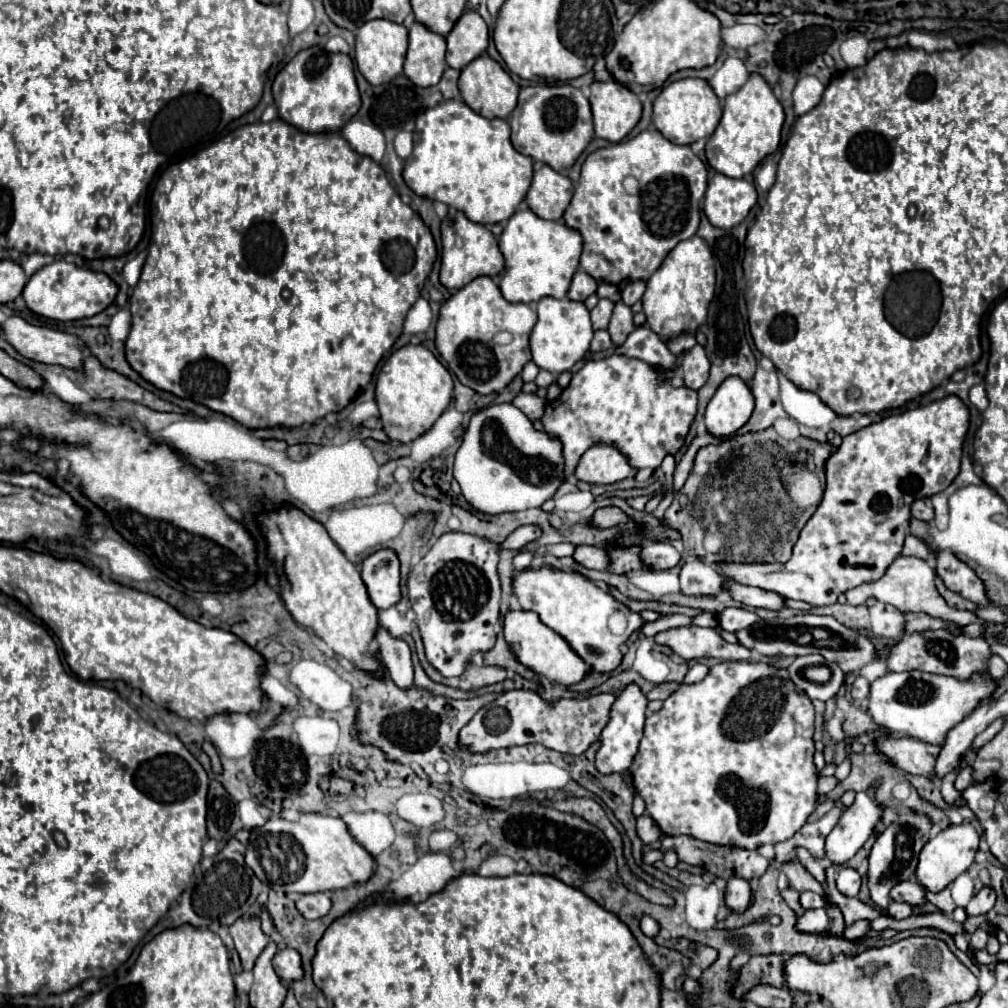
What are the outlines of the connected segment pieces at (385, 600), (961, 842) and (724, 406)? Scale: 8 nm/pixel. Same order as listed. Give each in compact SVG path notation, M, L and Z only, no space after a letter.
M380 549L362 561L362 579L376 609L394 607L400 601L400 561L392 549Z
M968 821L942 829L936 837L932 837L924 845L920 853L920 863L916 869L916 877L920 885L924 885L928 891L934 891L934 893L942 891L948 883L952 883L960 873L964 873L974 863L978 845L980 845L980 831Z
M730 375L706 407L706 427L716 437L734 435L752 415L754 395L746 381Z

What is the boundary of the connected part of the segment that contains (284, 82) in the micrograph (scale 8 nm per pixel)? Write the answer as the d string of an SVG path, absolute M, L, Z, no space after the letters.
M320 45L302 49L274 77L274 103L278 115L308 133L340 131L360 109L360 91L354 77L354 63L344 53L330 53Z

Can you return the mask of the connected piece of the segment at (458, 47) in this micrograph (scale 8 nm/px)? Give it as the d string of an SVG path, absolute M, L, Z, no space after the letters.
M464 11L446 37L448 51L446 63L454 69L462 69L472 59L482 55L488 47L488 25L476 11Z

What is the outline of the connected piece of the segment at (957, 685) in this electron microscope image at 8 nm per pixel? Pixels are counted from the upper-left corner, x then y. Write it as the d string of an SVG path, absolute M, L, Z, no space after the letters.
M906 671L906 673L886 673L878 677L870 687L868 713L872 719L894 733L904 733L908 737L944 745L946 733L970 715L984 699L990 699L996 689L996 681L984 673L974 673L970 679L960 681L956 677L926 673L926 671Z

